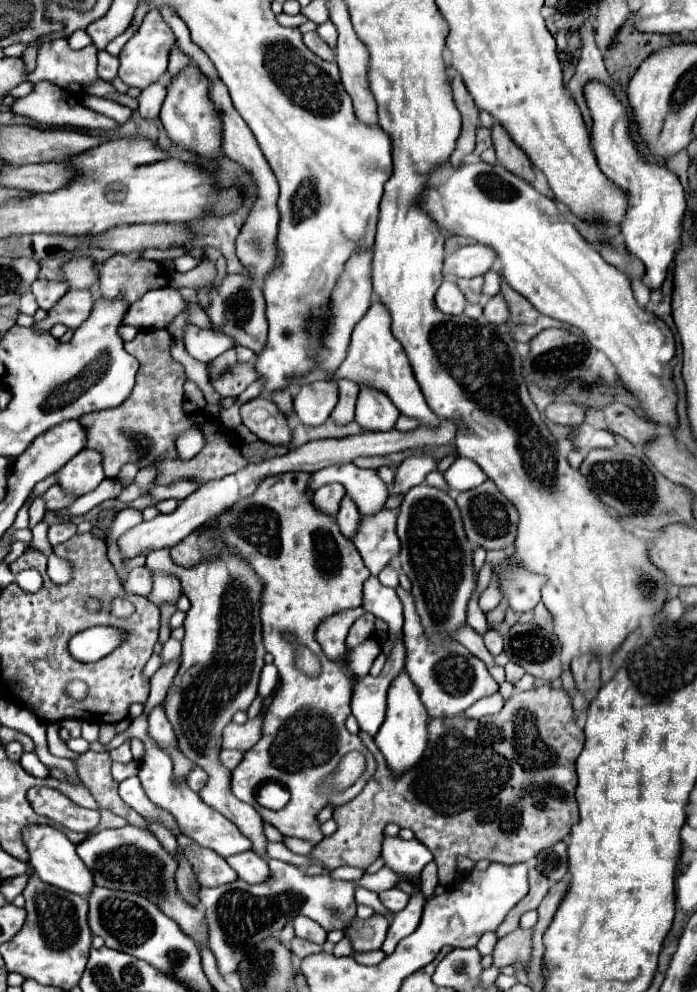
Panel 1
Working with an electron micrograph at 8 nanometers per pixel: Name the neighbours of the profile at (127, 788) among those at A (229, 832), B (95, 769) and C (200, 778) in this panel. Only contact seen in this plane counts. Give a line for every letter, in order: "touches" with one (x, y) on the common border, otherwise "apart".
A: touches (159, 806)
B: touches (128, 805)
C: apart

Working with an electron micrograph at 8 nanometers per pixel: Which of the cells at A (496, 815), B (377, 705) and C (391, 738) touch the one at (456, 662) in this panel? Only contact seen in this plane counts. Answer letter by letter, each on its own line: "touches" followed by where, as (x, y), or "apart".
A: touches (445, 718)
B: touches (404, 652)
C: touches (417, 693)

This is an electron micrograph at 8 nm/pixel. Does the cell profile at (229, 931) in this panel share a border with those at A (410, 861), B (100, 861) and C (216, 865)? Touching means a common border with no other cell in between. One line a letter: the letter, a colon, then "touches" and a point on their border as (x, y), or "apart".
A: touches (397, 872)
B: touches (206, 922)
C: touches (219, 884)

